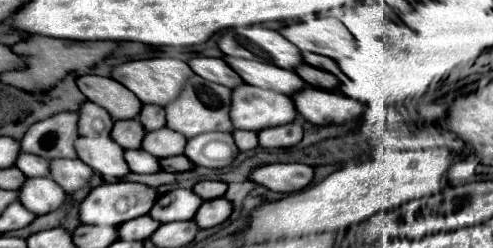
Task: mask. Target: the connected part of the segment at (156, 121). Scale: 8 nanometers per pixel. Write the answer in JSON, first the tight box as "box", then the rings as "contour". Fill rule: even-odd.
{"box":[139,106,165,132],"contour":[[[143,106],[139,112],[139,120],[147,132],[159,130],[165,126],[165,110],[161,106]]]}

